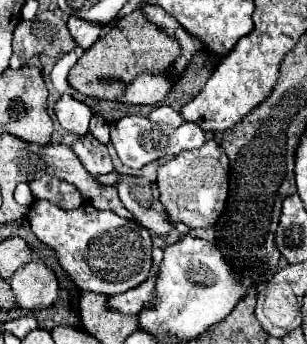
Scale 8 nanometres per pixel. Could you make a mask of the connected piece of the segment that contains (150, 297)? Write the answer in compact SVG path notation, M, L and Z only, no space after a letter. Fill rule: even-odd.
M156 275L148 277L146 283L138 285L136 289L130 289L122 295L108 297L108 307L114 311L122 311L126 315L140 315L140 311L154 301L154 279Z

